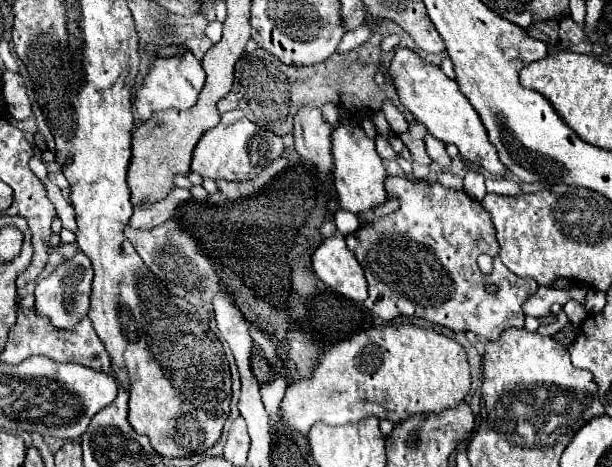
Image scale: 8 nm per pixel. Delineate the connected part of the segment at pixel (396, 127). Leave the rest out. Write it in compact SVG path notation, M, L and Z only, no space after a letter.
M385 99L385 101L381 103L381 113L385 115L385 119L387 119L387 123L389 123L393 135L401 135L401 133L407 131L409 125L407 125L403 113L401 113L389 99Z

